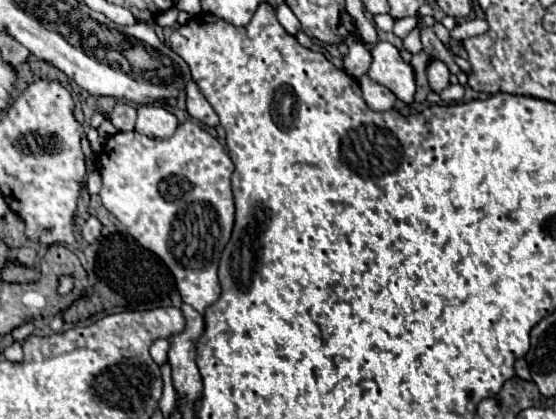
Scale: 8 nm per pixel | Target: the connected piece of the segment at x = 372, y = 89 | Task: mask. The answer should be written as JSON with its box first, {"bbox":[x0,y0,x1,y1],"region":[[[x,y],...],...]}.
{"bbox":[359,76,397,112],"region":[[[369,76],[359,78],[359,86],[363,90],[363,98],[367,102],[367,106],[375,112],[383,112],[383,110],[391,110],[397,102],[395,94],[391,90],[387,90],[385,86],[379,86],[377,82],[373,82]]]}

